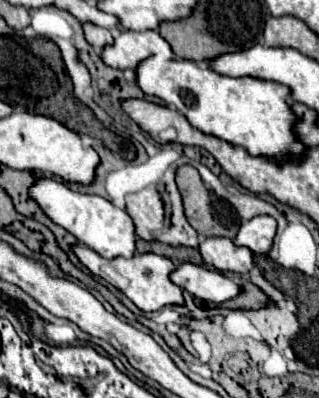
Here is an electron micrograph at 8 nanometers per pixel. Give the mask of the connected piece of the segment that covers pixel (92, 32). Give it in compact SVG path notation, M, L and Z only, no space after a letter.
M83 24L83 34L85 34L85 40L99 52L105 44L111 44L113 42L113 36L107 28L101 28L101 26L95 26L95 24Z

